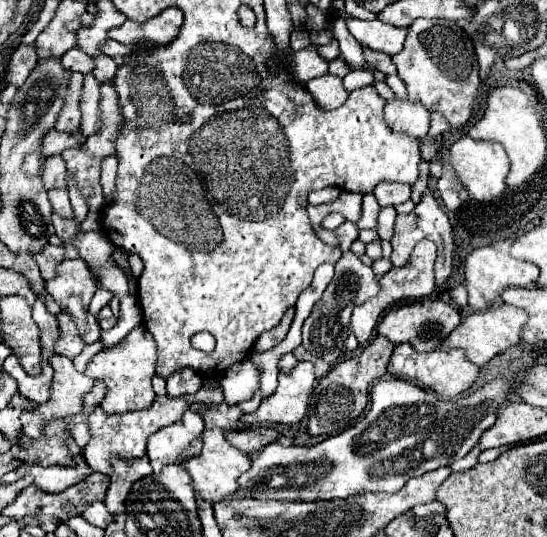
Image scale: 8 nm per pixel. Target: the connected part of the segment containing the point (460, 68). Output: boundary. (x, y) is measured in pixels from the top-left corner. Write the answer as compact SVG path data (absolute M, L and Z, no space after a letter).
M416 19L408 29L404 49L394 55L392 61L398 67L398 77L404 81L412 103L420 103L428 111L442 113L450 127L460 127L468 121L480 77L474 45L456 21Z

